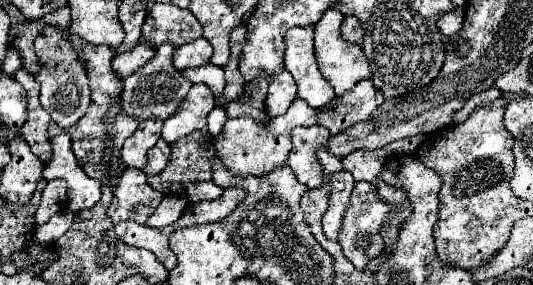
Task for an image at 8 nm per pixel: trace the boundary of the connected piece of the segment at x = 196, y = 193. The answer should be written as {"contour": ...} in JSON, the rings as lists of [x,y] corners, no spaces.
{"contour":[[[193,182],[187,186],[187,198],[189,202],[197,204],[201,200],[217,200],[221,196],[223,188],[219,188],[215,182]]]}

